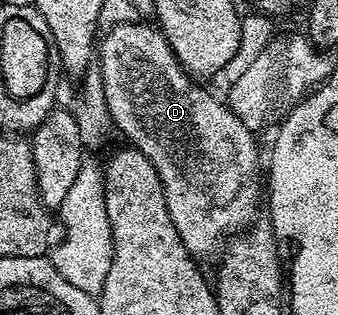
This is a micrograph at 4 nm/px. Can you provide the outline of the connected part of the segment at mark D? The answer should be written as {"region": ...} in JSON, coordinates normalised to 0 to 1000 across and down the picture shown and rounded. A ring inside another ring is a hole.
{"region":[[[402,63],[388,70],[355,70],[340,83],[320,86],[317,111],[302,117],[293,133],[293,225],[302,235],[305,292],[314,298],[317,343],[325,349],[331,397],[361,413],[385,438],[391,473],[423,483],[435,508],[447,508],[456,533],[464,540],[482,597],[488,600],[488,632],[494,635],[494,667],[506,698],[518,711],[518,730],[530,737],[530,756],[553,787],[553,800],[586,825],[604,825],[633,806],[657,803],[660,784],[678,759],[734,730],[751,705],[763,702],[766,679],[760,663],[778,654],[778,489],[760,479],[760,451],[751,416],[737,413],[707,368],[695,362],[663,321],[630,298],[615,298],[604,286],[592,257],[574,254],[550,222],[536,210],[536,194],[512,171],[500,149],[500,130],[476,105],[462,79],[426,83],[426,67]]]}

